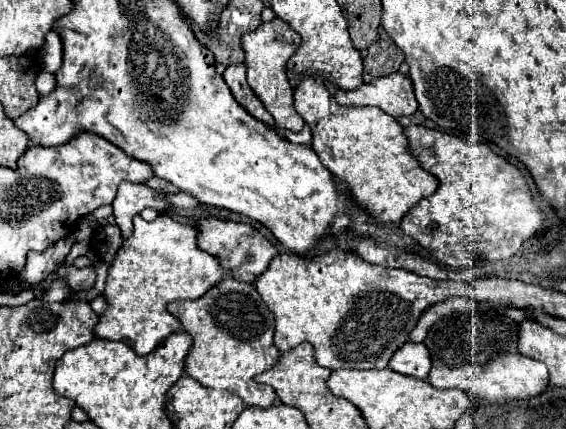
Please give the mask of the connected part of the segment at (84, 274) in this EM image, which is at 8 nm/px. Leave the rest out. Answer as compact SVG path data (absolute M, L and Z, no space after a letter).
M62 265L58 269L58 279L64 279L68 283L68 287L72 291L86 291L94 285L94 279L96 279L96 273L92 267L68 267L68 265Z

